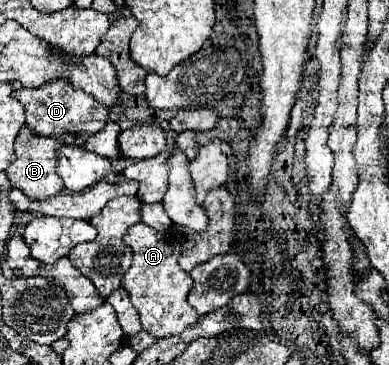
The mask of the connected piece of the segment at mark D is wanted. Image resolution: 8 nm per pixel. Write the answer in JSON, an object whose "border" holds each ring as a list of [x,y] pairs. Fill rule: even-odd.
{"border":[[[53,79],[35,89],[23,89],[23,93],[17,93],[17,99],[25,107],[25,119],[37,131],[37,135],[49,135],[73,145],[83,145],[93,133],[105,127],[109,119],[107,107],[97,103],[83,89],[75,89],[65,79]]]}

